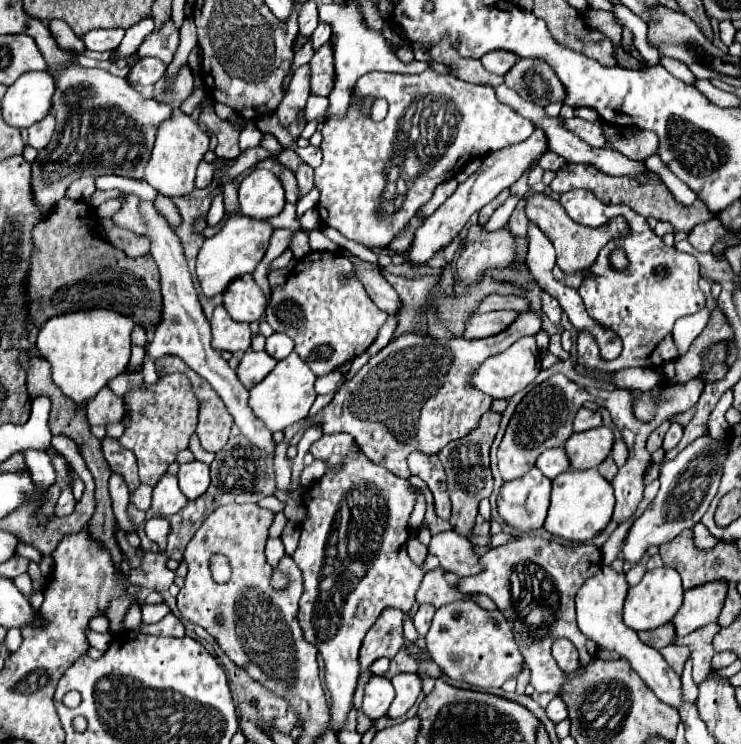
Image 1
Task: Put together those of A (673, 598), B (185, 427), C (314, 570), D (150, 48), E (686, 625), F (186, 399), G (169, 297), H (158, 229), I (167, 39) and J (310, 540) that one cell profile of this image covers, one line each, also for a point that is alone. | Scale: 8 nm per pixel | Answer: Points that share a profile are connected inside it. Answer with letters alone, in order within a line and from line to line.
A
B F
C J
D I
E
G H

